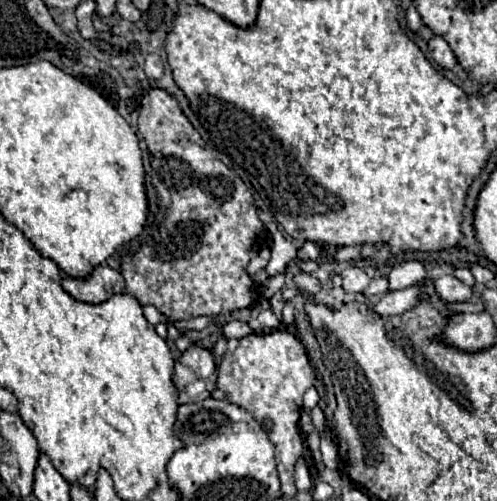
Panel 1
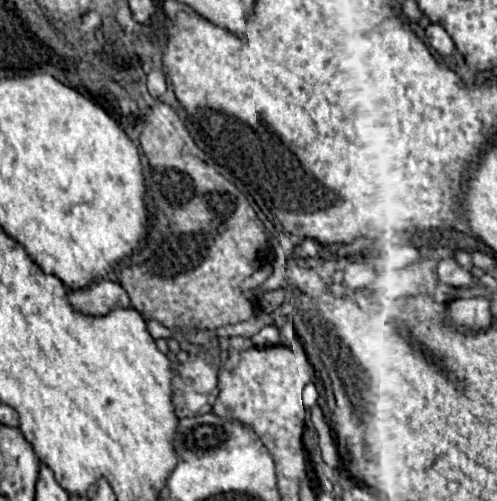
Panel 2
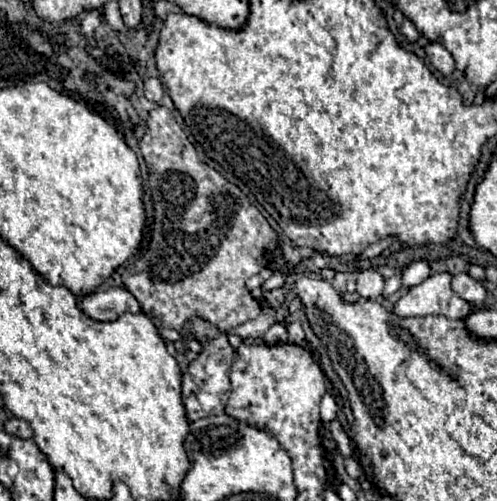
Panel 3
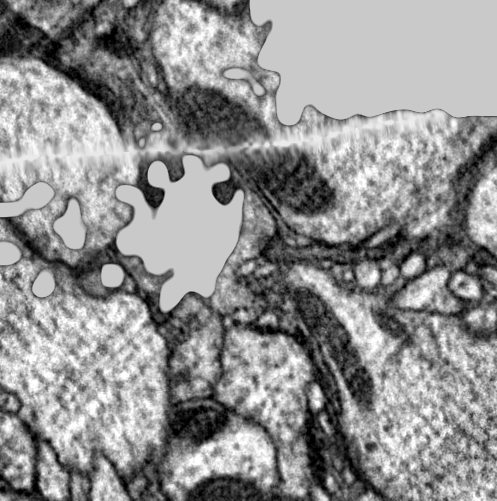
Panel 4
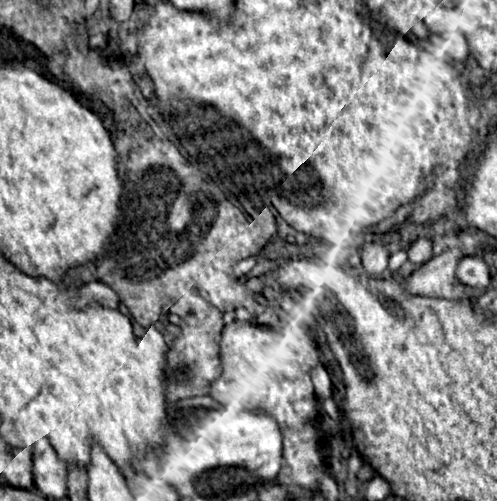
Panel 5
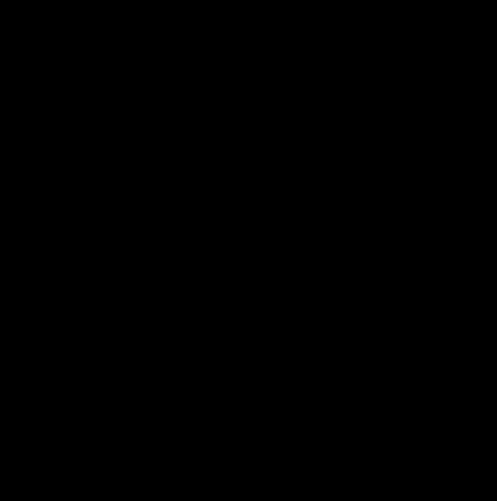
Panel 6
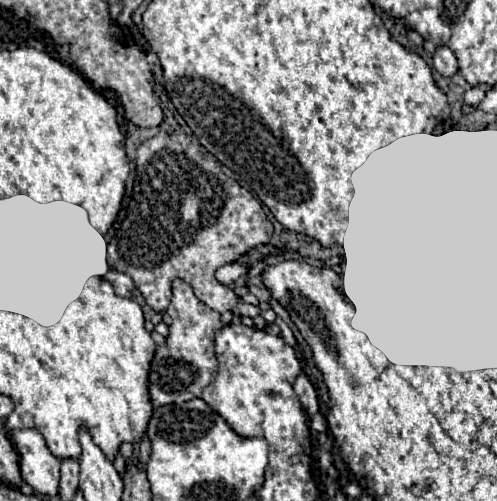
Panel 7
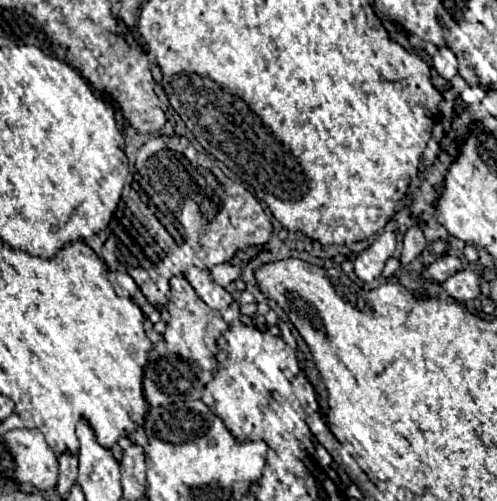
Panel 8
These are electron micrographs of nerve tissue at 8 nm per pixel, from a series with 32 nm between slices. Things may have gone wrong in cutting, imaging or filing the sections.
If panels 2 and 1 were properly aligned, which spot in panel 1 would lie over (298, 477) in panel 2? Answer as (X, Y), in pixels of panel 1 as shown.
(296, 462)

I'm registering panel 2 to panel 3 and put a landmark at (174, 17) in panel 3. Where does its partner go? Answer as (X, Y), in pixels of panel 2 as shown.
(181, 15)

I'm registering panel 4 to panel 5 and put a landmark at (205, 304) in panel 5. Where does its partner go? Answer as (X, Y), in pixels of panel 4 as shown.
(206, 306)

